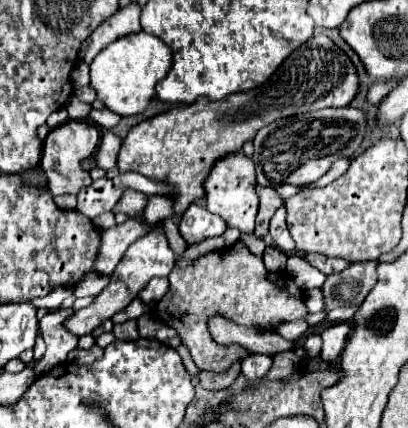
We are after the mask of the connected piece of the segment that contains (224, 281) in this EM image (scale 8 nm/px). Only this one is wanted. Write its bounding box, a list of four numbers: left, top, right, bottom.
[156,242,308,372]

